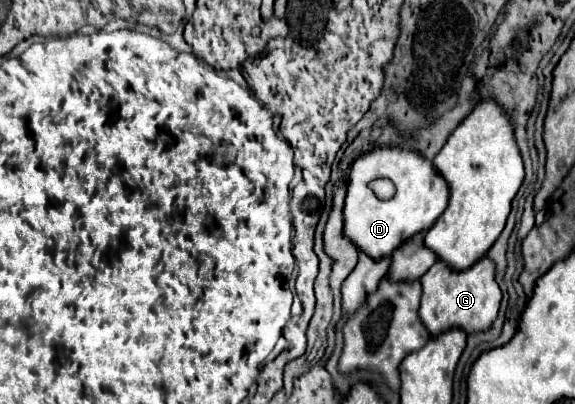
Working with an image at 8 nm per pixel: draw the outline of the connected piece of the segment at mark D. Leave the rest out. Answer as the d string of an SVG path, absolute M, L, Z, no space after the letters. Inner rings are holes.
M379 146L359 156L349 172L349 188L345 198L345 236L353 240L363 252L373 258L391 254L403 240L417 232L429 230L435 220L445 212L449 200L449 186L445 178L435 170L433 162L423 158L417 150L405 150L399 146ZM375 178L391 178L395 184L395 196L391 200L379 200L369 182Z

